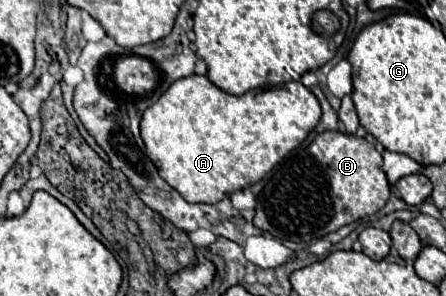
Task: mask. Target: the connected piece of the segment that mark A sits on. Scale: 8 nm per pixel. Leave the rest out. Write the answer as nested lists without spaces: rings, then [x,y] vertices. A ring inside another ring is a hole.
[[[186,76],[176,80],[142,114],[140,134],[146,156],[154,162],[160,176],[188,202],[216,204],[230,194],[262,180],[290,150],[294,150],[318,124],[320,104],[316,96],[298,80],[268,90],[250,90],[242,96],[228,94],[214,86],[206,76]]]

